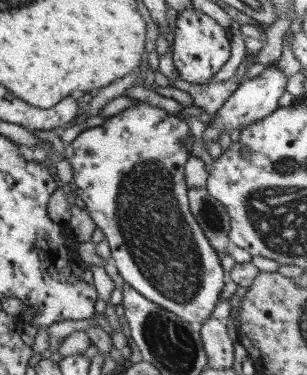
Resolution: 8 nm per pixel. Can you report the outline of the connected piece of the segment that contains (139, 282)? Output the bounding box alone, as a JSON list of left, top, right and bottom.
[62,100,226,327]

